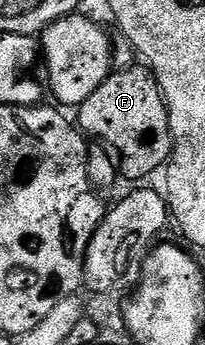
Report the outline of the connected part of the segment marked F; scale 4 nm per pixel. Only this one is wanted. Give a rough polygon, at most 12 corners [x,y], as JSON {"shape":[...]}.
{"shape":[[109,73],[79,128],[136,181],[172,156],[156,76]]}

